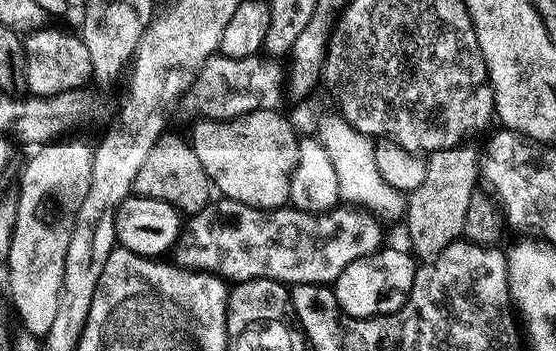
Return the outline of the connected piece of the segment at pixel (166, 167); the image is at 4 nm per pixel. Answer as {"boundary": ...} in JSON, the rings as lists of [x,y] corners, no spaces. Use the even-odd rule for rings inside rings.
{"boundary":[[[165,132],[154,144],[154,148],[150,148],[142,168],[138,168],[138,176],[134,176],[132,189],[141,198],[162,200],[179,210],[181,215],[191,216],[213,201],[214,187],[206,176],[206,168],[202,168],[202,160],[198,160],[191,141],[172,133]]]}

